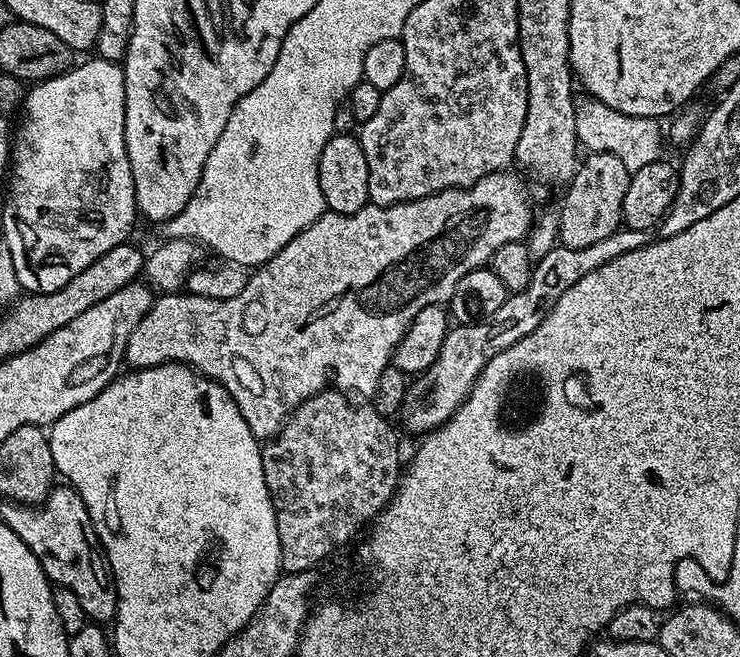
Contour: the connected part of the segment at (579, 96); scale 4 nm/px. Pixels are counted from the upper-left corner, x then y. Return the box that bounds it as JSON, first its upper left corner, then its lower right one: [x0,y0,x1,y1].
[572,90,664,174]

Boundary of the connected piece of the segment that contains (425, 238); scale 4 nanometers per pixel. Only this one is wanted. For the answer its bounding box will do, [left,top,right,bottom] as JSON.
[124,170,534,442]

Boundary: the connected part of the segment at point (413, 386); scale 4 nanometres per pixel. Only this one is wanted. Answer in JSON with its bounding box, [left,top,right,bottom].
[398,226,649,434]

